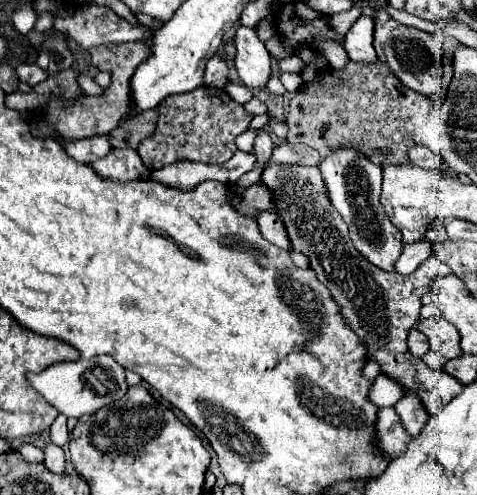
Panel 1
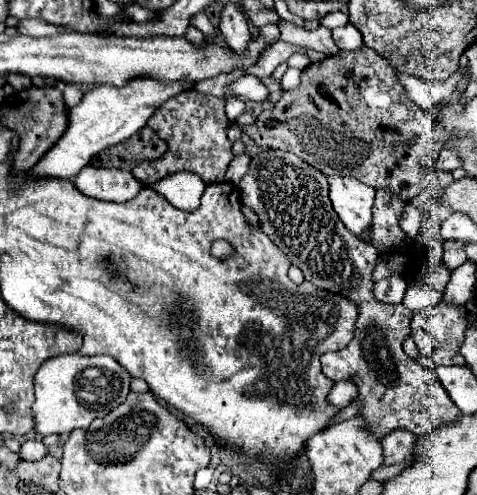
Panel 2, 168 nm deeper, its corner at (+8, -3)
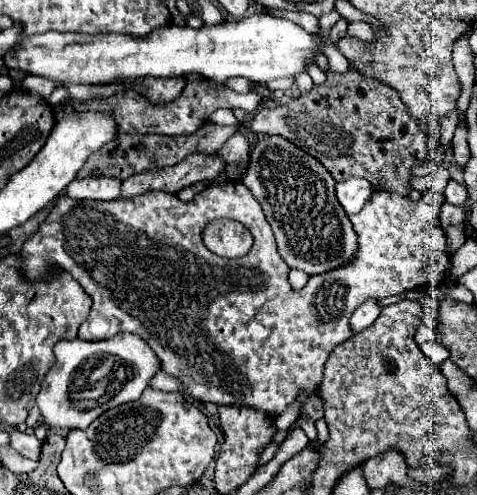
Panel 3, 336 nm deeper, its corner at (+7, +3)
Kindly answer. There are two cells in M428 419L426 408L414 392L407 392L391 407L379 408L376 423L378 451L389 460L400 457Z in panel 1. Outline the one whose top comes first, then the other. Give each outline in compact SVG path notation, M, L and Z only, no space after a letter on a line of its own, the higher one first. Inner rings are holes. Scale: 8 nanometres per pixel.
M407 392L395 403L394 409L400 416L405 432L415 438L428 422L429 414L414 392Z
M394 406L378 409L376 432L378 451L389 460L394 460L395 457L405 453L409 441L413 438L405 432Z

